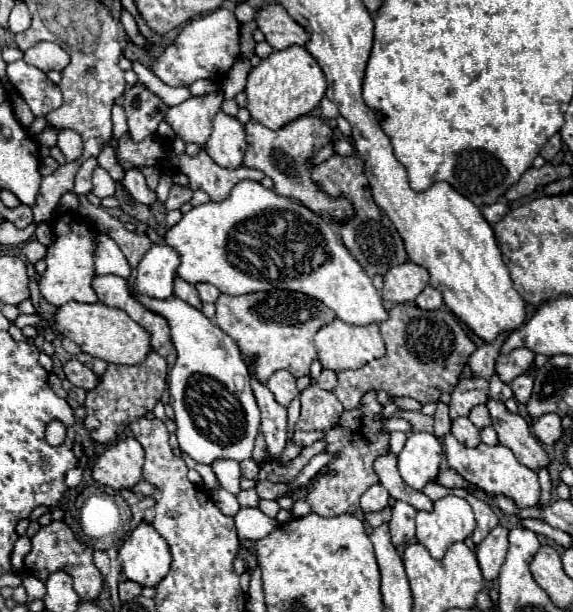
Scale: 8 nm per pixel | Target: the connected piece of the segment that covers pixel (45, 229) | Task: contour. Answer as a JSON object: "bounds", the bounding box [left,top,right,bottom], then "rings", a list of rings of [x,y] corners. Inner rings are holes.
{"bounds":[35,224,53,246],"rings":[[[39,224],[37,230],[35,230],[35,238],[37,238],[41,244],[49,246],[49,244],[53,242],[53,230],[51,230],[51,224]]]}

